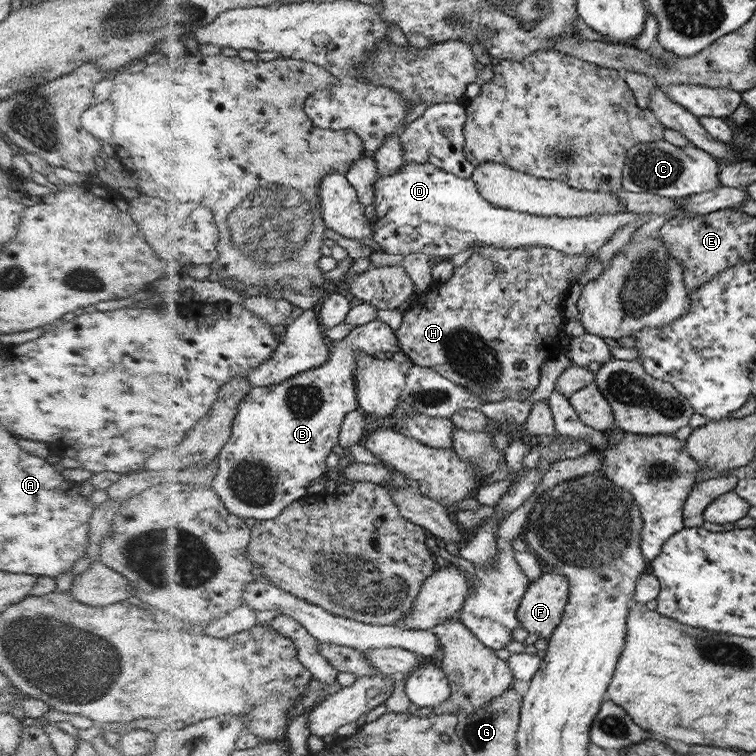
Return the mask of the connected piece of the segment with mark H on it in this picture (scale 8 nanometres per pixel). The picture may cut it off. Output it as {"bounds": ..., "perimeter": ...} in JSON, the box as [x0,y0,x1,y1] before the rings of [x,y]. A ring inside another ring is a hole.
{"bounds":[397,244,589,402],"perimeter":[[[492,244],[479,247],[470,256],[464,266],[460,268],[454,267],[454,274],[444,283],[436,282],[432,284],[432,288],[424,296],[424,300],[420,300],[420,307],[414,306],[412,311],[404,314],[404,322],[397,336],[401,341],[404,354],[410,356],[416,366],[424,366],[436,369],[442,376],[449,378],[456,384],[462,385],[464,388],[472,389],[481,397],[481,402],[498,402],[502,399],[516,399],[522,390],[533,391],[540,386],[543,381],[541,368],[550,359],[554,359],[560,354],[560,350],[564,347],[558,342],[558,330],[560,324],[564,322],[562,316],[562,304],[566,298],[566,292],[570,290],[572,284],[578,282],[578,278],[586,269],[589,258],[586,255],[578,257],[568,257],[566,253],[548,248],[547,246],[525,246],[520,248],[494,248]]]}

